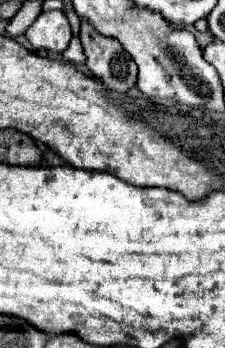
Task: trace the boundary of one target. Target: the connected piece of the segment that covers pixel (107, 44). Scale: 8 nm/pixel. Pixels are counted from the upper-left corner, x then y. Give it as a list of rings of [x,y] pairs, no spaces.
[[[81,20],[79,30],[81,30],[79,38],[81,38],[81,44],[83,44],[83,50],[85,50],[85,56],[87,56],[87,66],[89,66],[91,74],[115,92],[125,94],[129,88],[133,88],[135,82],[137,82],[137,68],[135,68],[135,62],[131,60],[131,56],[119,44],[119,40],[111,40],[109,36],[99,36],[99,32],[95,32],[95,28],[91,28],[87,24],[87,20]]]

